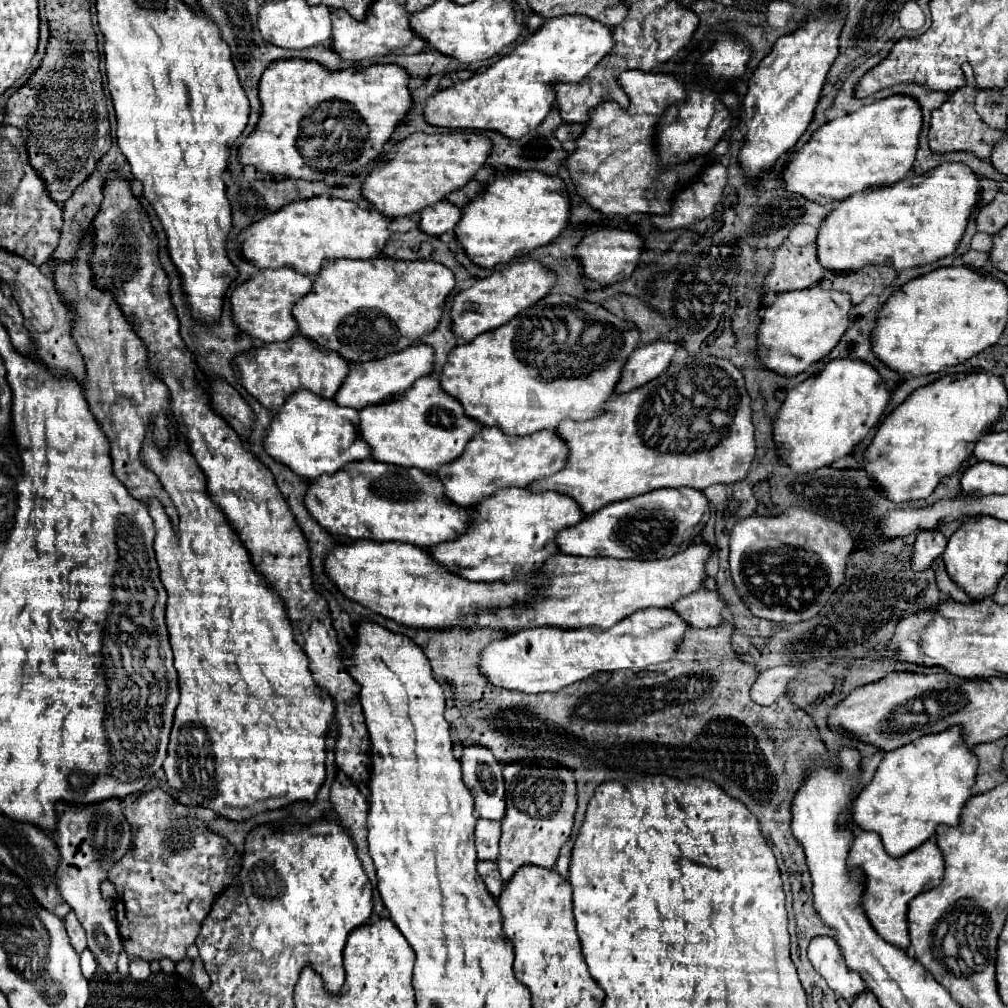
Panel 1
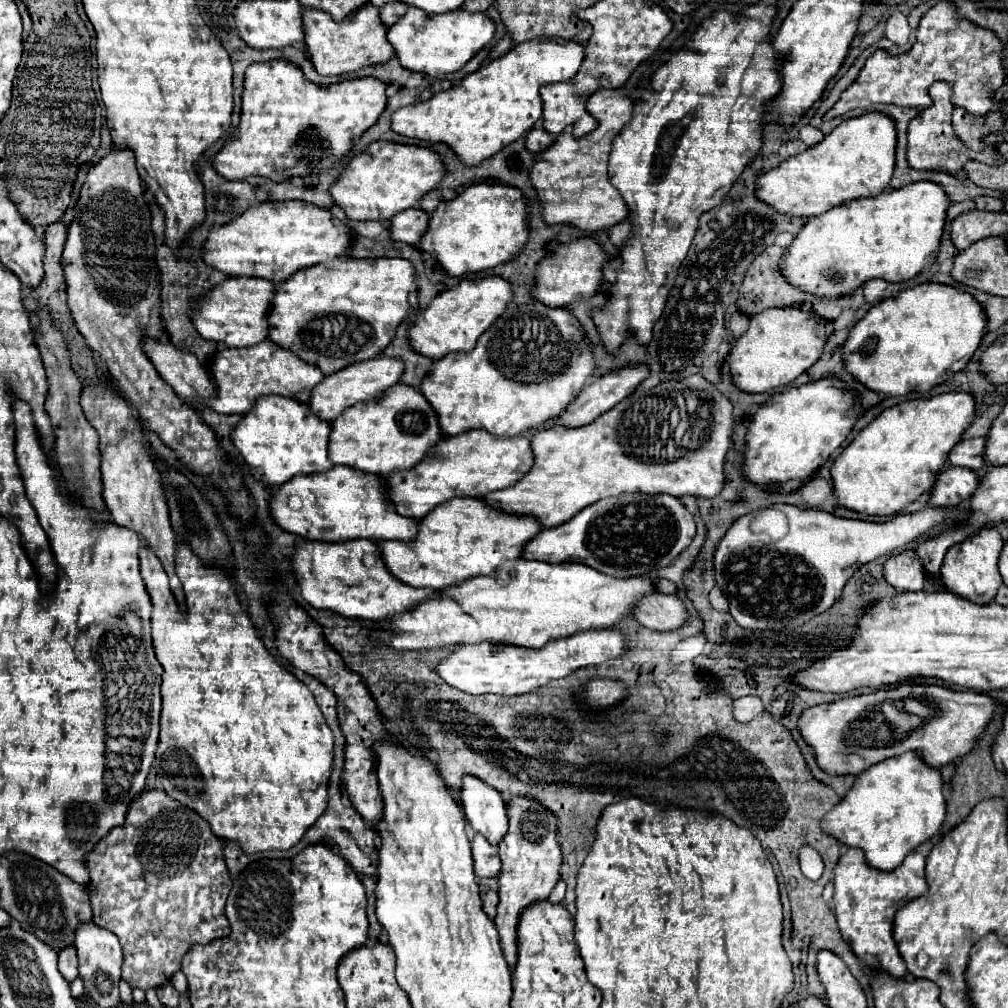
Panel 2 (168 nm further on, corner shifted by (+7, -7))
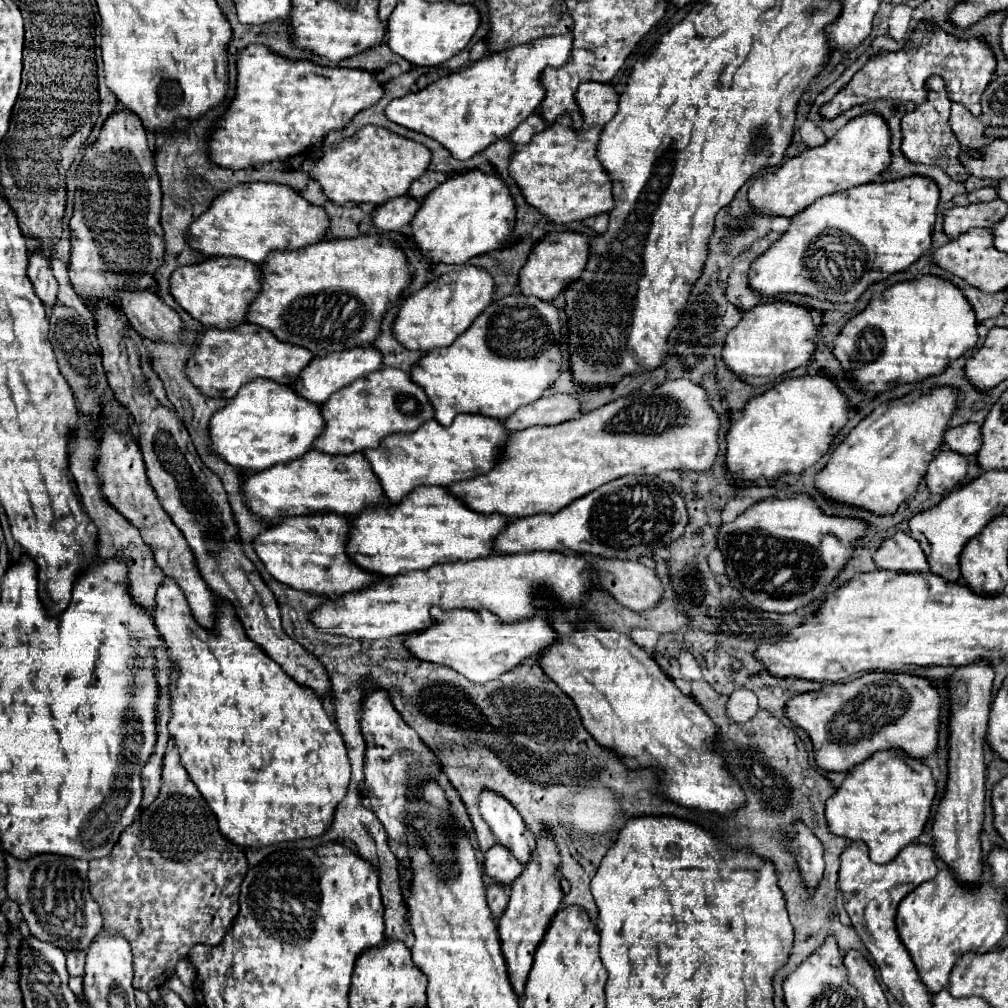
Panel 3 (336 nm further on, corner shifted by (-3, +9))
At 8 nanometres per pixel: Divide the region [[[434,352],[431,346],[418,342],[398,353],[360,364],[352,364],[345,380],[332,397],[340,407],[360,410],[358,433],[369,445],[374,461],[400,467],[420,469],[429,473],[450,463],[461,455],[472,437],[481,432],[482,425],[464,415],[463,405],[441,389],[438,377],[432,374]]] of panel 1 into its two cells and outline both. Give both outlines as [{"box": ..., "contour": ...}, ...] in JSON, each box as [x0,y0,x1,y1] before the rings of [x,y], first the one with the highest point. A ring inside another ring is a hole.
[{"box":[332,342,434,410],"contour":[[[418,342],[409,345],[398,353],[391,353],[388,356],[372,361],[364,361],[360,364],[352,364],[347,372],[345,380],[332,397],[340,407],[349,407],[361,410],[368,405],[378,405],[379,403],[401,397],[409,386],[413,385],[417,379],[427,375],[432,376],[434,363],[434,352],[431,346]]]},{"box":[358,377,482,473],"contour":[[[421,377],[401,394],[378,405],[368,405],[359,412],[358,433],[369,445],[374,461],[429,473],[461,455],[482,425],[464,415],[463,405],[441,389],[438,377]]]}]

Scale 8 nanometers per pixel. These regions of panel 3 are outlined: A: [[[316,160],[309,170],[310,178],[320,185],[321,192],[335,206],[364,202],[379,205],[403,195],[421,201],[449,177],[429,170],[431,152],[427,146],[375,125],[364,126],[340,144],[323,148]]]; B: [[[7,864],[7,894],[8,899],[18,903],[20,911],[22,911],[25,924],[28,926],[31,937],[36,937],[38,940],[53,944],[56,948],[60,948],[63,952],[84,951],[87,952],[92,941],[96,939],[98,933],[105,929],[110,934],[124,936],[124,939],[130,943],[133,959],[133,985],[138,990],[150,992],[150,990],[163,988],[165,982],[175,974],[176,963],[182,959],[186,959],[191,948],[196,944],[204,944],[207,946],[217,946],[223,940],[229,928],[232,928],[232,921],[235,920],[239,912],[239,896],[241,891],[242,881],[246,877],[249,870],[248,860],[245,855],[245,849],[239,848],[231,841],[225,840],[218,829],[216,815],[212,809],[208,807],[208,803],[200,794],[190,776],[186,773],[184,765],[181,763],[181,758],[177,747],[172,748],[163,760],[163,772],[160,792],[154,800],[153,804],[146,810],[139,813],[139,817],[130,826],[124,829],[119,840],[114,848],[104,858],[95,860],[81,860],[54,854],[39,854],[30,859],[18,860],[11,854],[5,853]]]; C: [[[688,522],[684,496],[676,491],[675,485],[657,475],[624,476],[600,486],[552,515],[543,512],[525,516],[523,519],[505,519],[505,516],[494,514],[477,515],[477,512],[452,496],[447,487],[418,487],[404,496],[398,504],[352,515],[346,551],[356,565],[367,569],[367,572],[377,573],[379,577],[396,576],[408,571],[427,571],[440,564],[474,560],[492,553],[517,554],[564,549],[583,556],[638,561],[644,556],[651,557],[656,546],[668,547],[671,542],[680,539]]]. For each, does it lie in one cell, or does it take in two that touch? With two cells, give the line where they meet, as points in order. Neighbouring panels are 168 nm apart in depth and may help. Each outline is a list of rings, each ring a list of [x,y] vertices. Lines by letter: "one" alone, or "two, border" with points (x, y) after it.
A: two, border (428, 170), (410, 185), (407, 189), (407, 194)
B: two, border (89, 861), (86, 874), (88, 890), (91, 897), (99, 905), (103, 928)
C: two, border (509, 519), (493, 539), (493, 552)

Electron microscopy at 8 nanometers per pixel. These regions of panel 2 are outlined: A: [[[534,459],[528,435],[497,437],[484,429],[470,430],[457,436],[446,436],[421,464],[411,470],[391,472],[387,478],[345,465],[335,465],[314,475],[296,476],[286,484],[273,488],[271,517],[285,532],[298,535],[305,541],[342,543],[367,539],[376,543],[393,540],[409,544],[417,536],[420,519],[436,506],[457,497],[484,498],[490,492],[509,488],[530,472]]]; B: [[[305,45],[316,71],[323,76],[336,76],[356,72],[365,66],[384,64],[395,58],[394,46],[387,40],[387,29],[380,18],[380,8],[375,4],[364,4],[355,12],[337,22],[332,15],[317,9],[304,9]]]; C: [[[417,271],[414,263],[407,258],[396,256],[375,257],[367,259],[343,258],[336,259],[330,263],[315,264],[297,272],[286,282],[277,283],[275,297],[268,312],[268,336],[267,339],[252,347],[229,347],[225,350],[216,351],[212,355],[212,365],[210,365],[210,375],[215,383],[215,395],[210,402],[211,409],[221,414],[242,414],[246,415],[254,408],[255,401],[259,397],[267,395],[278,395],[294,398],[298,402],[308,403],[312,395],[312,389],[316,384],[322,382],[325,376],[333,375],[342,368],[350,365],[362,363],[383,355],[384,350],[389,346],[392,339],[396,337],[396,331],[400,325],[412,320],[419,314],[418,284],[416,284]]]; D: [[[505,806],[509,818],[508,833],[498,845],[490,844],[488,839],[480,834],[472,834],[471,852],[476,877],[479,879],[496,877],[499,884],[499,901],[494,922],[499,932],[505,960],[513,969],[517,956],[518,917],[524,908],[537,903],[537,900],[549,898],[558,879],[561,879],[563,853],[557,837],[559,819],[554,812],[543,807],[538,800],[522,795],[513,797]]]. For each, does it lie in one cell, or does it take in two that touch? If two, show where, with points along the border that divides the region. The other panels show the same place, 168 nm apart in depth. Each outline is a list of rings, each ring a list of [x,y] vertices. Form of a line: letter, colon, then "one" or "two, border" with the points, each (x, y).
A: two, border (386, 478), (389, 496), (393, 501), (394, 507), (403, 515), (415, 517), (419, 520)
B: one
C: two, border (267, 339), (271, 339), (278, 345), (290, 349), (306, 362), (312, 363), (325, 375)
D: two, border (497, 845), (500, 869), (496, 876)

